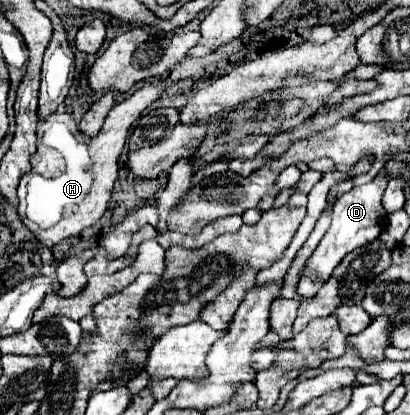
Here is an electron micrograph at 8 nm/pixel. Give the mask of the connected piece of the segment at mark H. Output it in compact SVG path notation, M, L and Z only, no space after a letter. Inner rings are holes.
M165 82L145 84L119 106L115 106L105 122L103 130L95 138L87 138L79 132L77 122L67 112L53 112L37 124L37 152L31 156L31 172L19 182L19 216L23 224L35 232L37 240L45 246L55 246L63 238L79 236L83 228L93 226L111 198L113 184L117 180L117 158L123 152L127 132L131 124L143 114L143 110L159 100L167 90ZM31 178L41 178L41 184L31 184Z

